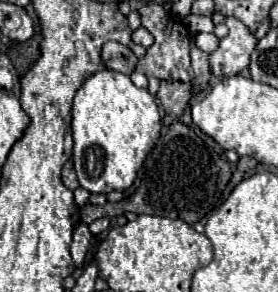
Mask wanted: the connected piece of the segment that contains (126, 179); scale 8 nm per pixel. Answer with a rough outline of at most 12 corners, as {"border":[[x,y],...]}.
{"border":[[102,69],[72,103],[74,169],[128,189],[160,137],[148,89]]}

